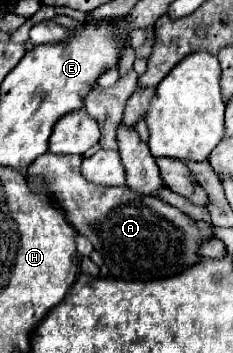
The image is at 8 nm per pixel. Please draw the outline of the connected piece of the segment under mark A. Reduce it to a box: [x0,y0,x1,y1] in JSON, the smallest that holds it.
[28,152,214,280]

